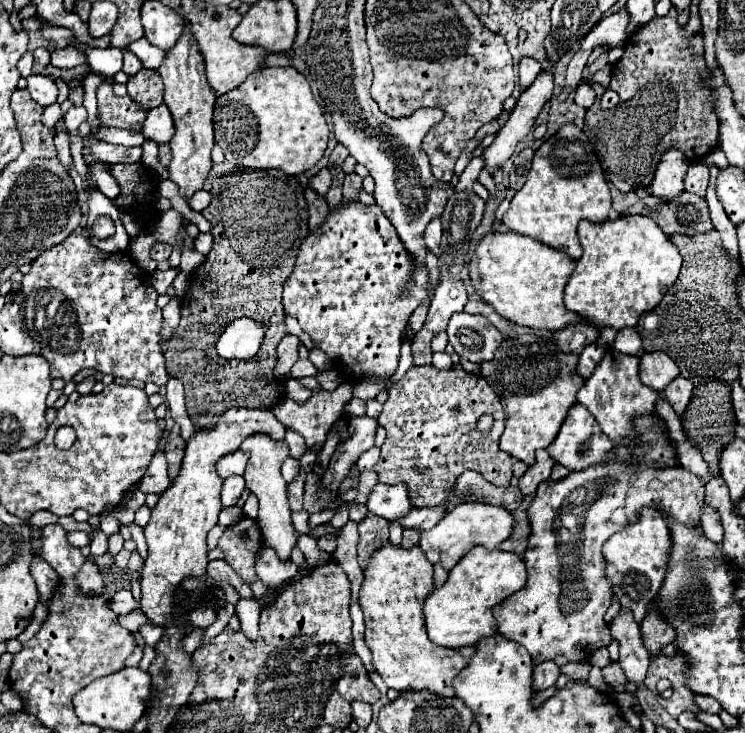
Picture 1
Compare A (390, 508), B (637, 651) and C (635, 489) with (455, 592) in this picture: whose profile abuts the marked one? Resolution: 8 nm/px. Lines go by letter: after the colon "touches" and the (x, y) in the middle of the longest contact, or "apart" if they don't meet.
A: apart
B: apart
C: touches (510, 595)

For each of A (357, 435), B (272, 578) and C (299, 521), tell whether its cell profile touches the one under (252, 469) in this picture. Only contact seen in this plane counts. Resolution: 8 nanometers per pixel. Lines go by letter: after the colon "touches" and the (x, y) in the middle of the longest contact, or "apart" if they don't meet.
A: apart
B: touches (277, 554)
C: touches (292, 522)

